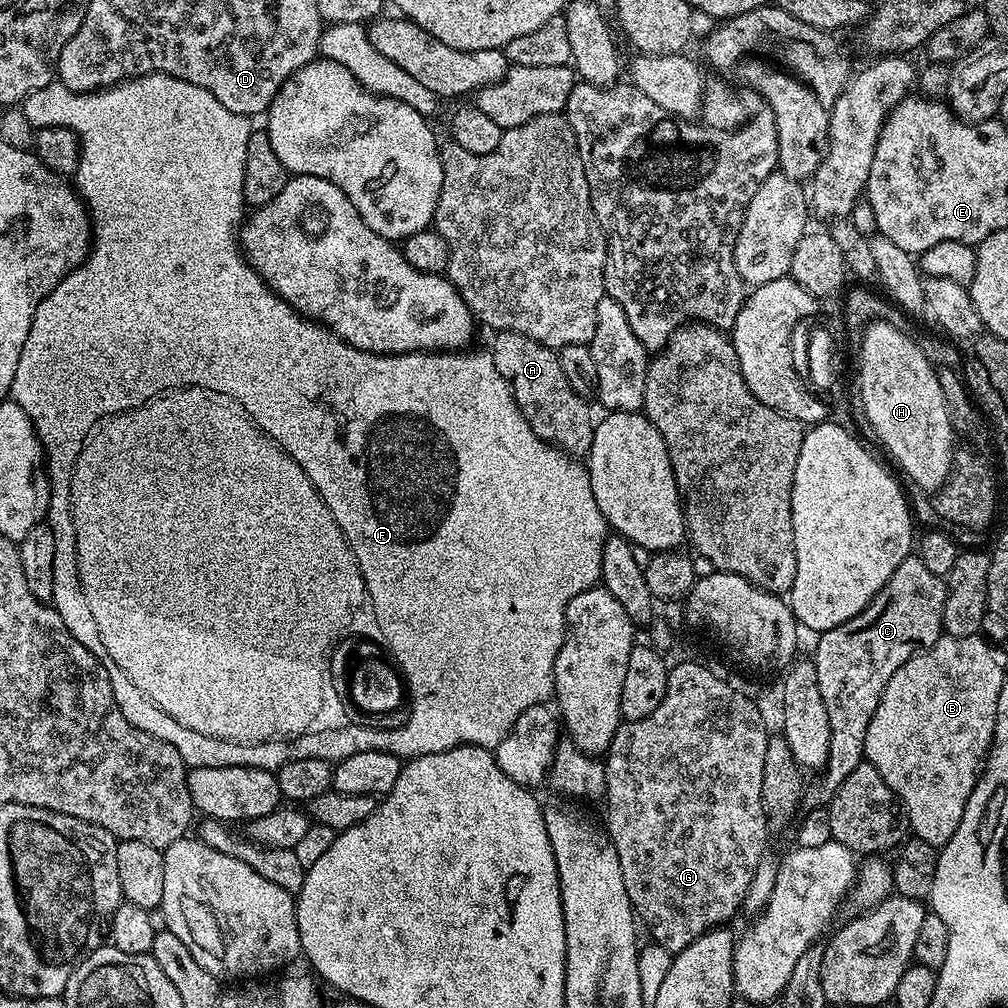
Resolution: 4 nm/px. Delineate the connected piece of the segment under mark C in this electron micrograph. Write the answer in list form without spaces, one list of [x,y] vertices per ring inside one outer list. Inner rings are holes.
[[[910,554],[890,574],[886,586],[874,594],[874,598],[850,622],[842,622],[842,626],[834,626],[830,630],[819,633],[816,644],[816,669],[818,670],[818,690],[822,690],[822,702],[826,702],[826,718],[830,722],[830,748],[820,780],[807,785],[802,797],[802,804],[808,810],[823,809],[832,800],[832,796],[846,782],[846,778],[854,770],[854,766],[865,763],[864,739],[866,726],[870,726],[870,718],[874,718],[874,710],[878,710],[878,702],[882,690],[886,690],[886,682],[914,654],[924,648],[934,646],[934,642],[944,632],[944,607],[948,585],[945,577],[930,574],[930,570],[919,556]]]

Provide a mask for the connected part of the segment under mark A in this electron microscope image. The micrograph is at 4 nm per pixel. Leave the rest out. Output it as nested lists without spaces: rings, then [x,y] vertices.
[[[496,332],[493,337],[490,351],[494,366],[512,387],[518,410],[530,422],[534,434],[573,458],[587,457],[596,424],[588,409],[589,401],[570,390],[556,352],[534,338],[526,338],[526,334]]]

